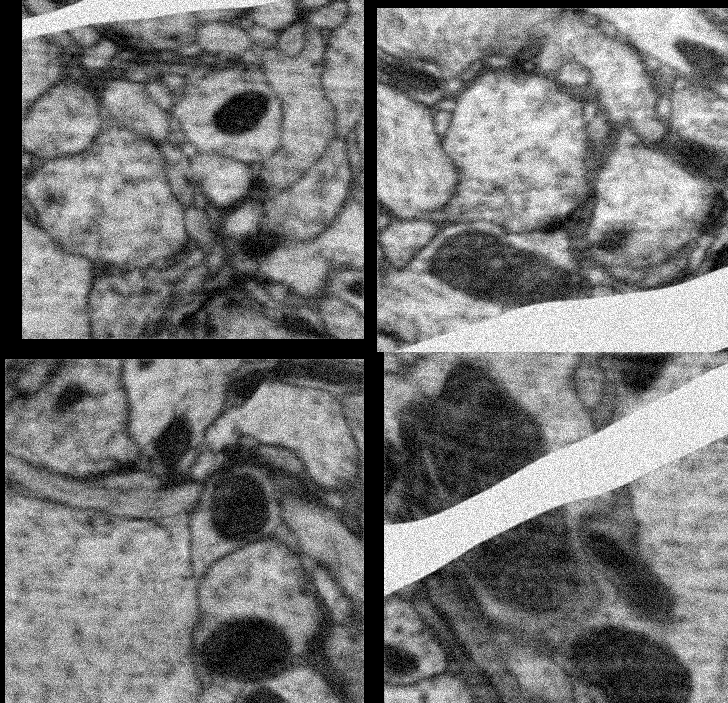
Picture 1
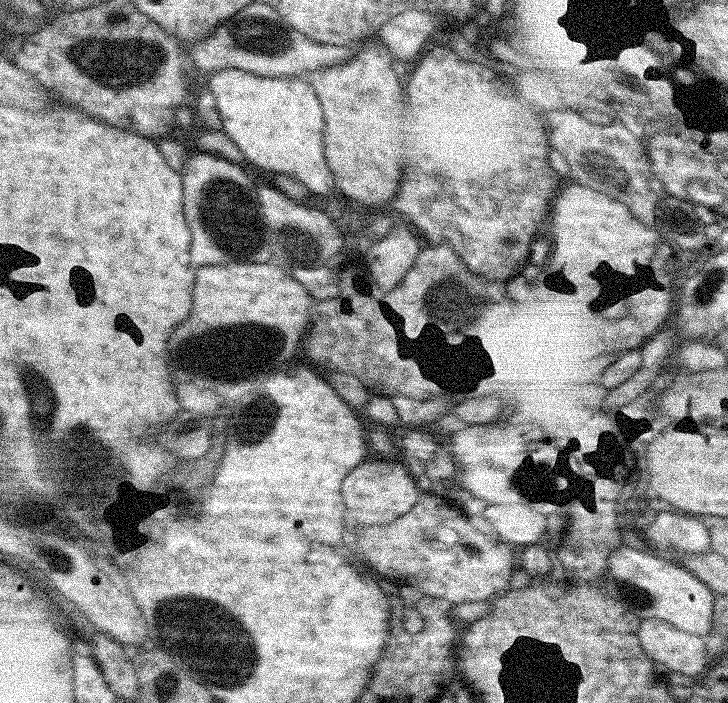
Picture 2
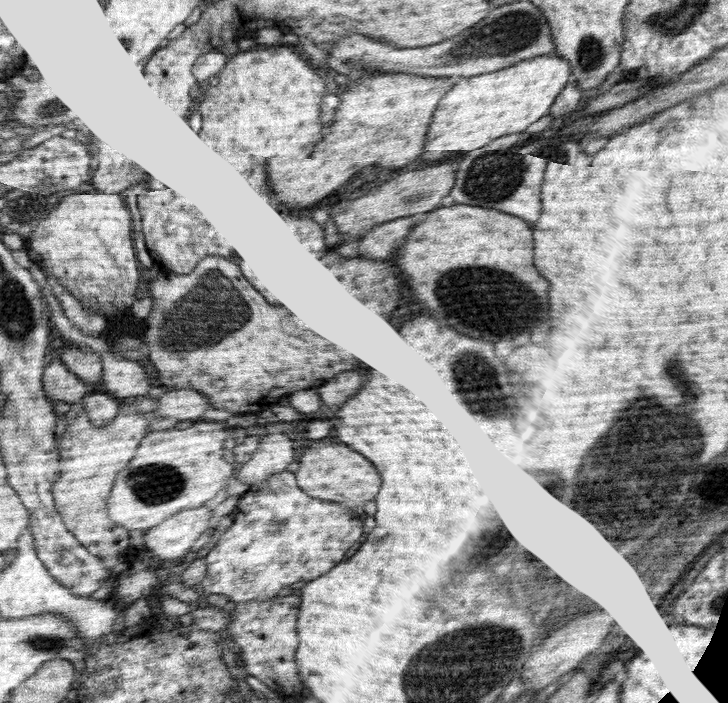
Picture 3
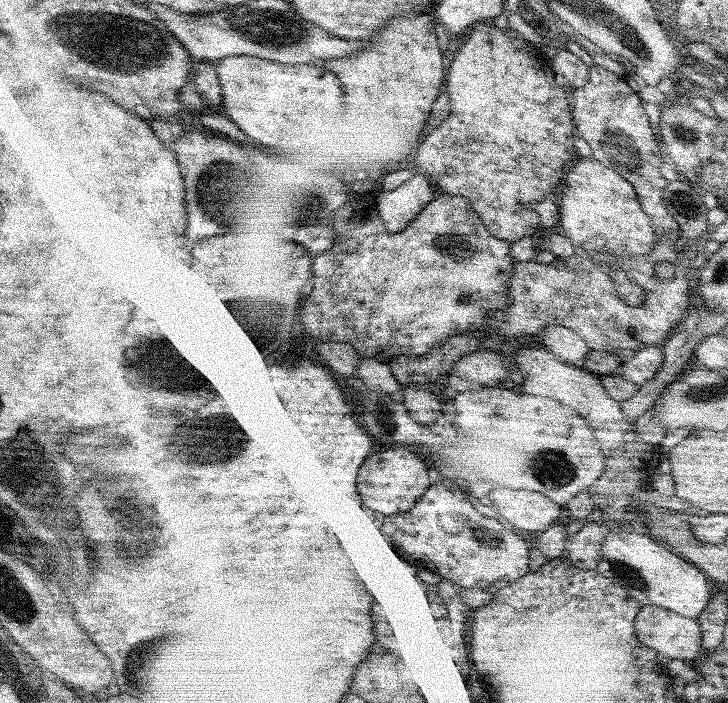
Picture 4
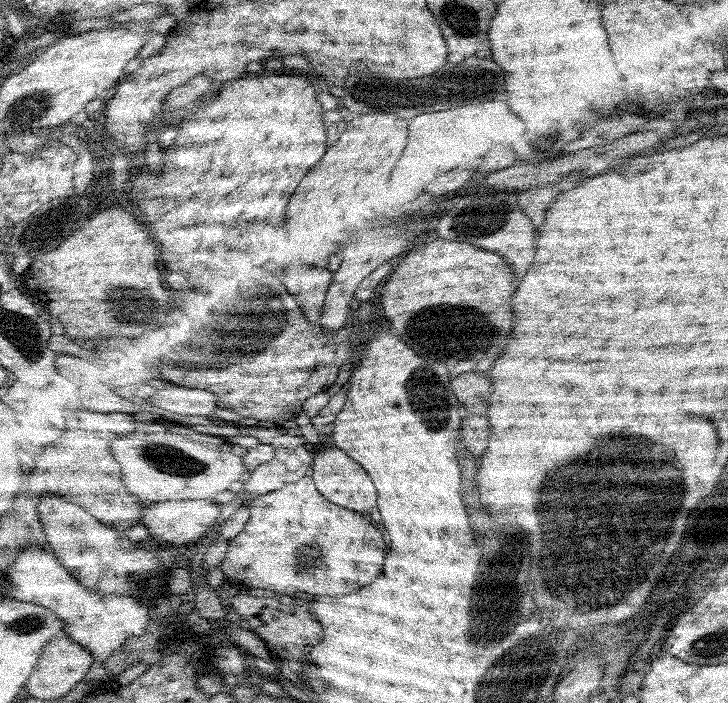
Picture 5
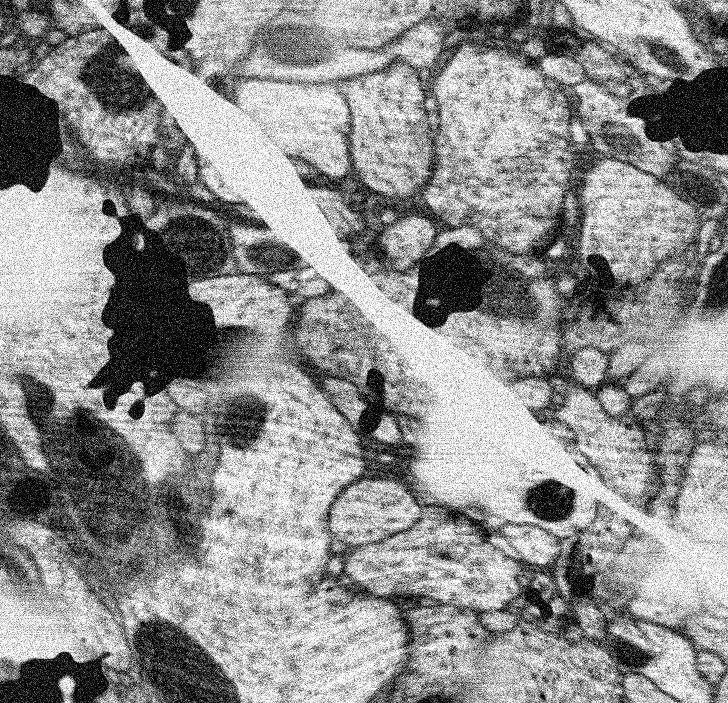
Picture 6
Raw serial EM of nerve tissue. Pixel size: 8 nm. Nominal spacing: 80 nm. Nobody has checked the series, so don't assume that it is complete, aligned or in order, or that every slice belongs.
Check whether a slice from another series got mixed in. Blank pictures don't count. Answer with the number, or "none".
none

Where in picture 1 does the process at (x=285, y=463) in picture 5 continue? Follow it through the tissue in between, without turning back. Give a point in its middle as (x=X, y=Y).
(x=128, y=102)

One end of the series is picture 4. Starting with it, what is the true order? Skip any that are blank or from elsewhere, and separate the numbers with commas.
4, 2, 6, 3, 1, 5

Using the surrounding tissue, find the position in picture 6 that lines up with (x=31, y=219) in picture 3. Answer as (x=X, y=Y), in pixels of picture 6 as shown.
(x=704, y=200)

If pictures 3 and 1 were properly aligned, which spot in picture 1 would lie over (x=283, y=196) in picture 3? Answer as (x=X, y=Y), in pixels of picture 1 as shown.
(x=422, y=198)

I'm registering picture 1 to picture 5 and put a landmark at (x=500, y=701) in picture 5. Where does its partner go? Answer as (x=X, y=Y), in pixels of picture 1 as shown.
(x=656, y=694)

